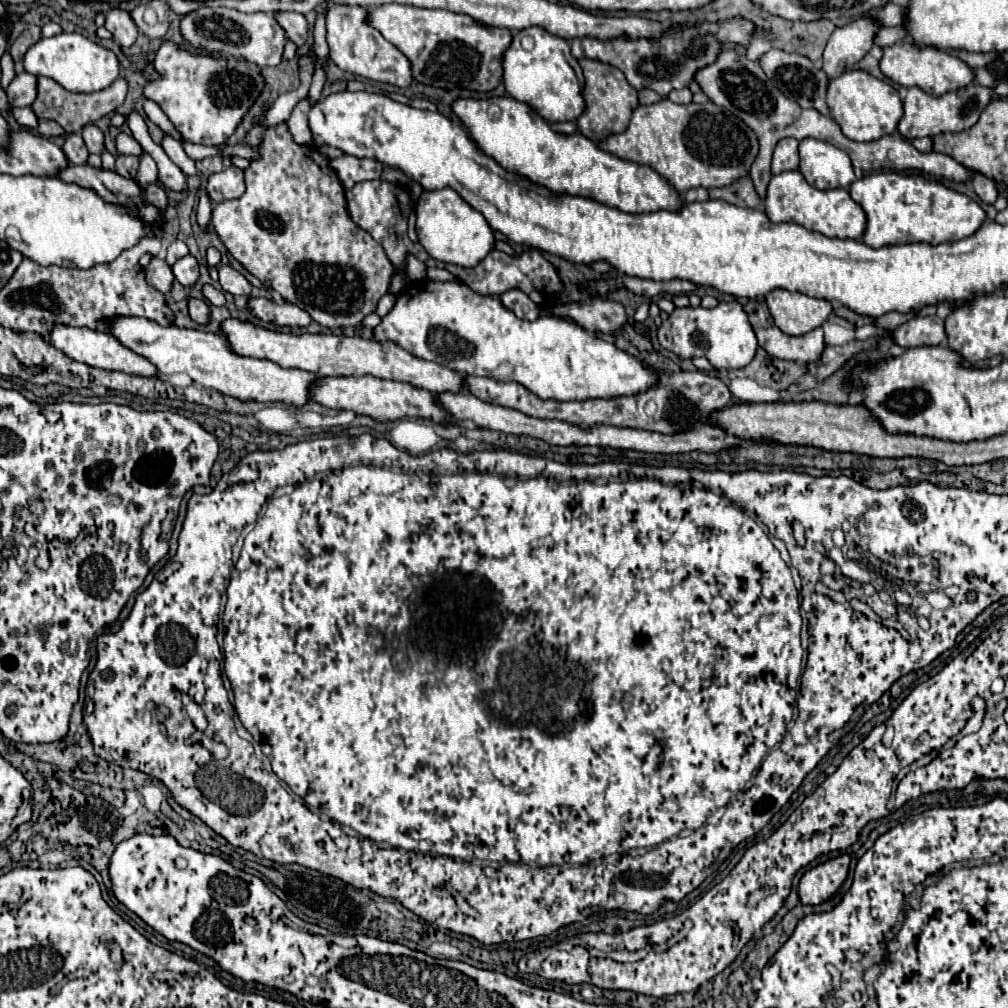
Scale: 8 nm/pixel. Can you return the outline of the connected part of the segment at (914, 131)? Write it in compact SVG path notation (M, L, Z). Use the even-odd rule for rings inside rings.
M972 81L968 87L962 87L958 91L944 93L942 97L928 95L920 87L910 87L908 95L904 99L904 115L902 115L900 123L898 123L898 131L906 139L934 137L938 133L948 133L948 131L950 133L964 131L964 129L972 127L978 121L978 117L982 115L982 111L992 101L992 95L994 95L994 91L990 87L984 87L984 85L976 83L976 81Z

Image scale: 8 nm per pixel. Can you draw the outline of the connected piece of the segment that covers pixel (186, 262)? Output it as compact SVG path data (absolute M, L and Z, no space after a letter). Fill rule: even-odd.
M186 255L176 261L172 273L180 285L192 285L198 279L198 261L192 255Z

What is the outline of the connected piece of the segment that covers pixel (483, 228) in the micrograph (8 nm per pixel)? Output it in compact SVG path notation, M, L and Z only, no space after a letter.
M450 187L424 191L418 199L416 215L416 231L420 245L436 261L474 267L476 263L480 263L480 259L484 259L484 255L488 255L488 251L494 249L494 233L486 223L484 215L468 207L468 203L464 203L464 199L460 199L460 195Z

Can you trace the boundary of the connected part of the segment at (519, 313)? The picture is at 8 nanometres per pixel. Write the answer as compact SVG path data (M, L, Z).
M512 289L506 291L504 295L500 295L502 303L518 317L518 319L526 319L526 321L534 321L540 317L540 307L520 289Z

